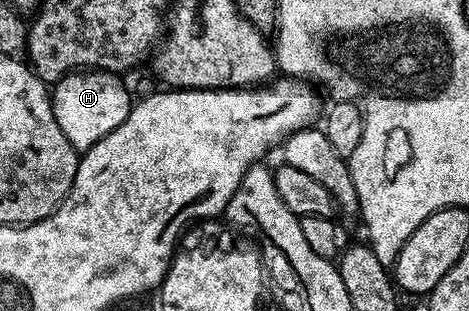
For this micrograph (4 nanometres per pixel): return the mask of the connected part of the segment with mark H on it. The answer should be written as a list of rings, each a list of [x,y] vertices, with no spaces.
[[[82,68],[65,75],[52,87],[53,115],[59,128],[63,128],[63,136],[67,136],[67,140],[77,151],[90,150],[99,140],[103,140],[103,136],[115,132],[115,128],[119,128],[119,124],[123,124],[123,120],[127,120],[131,101],[129,102],[129,94],[125,91],[124,84],[117,78],[120,77],[116,73],[106,72],[100,68]]]

